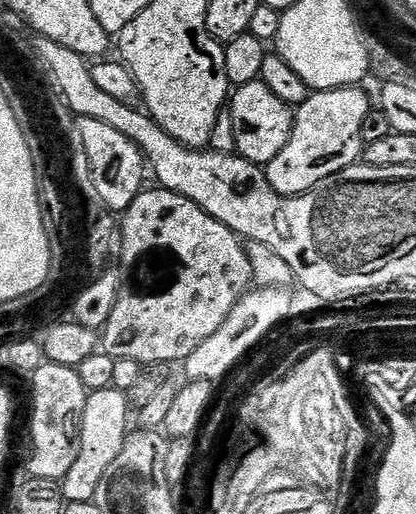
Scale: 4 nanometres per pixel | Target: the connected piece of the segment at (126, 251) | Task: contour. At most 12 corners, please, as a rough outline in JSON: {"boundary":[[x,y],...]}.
{"boundary":[[145,188],[103,352],[183,363],[253,280],[245,242]]}

